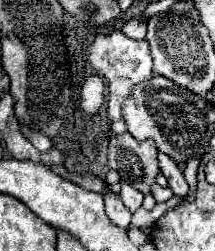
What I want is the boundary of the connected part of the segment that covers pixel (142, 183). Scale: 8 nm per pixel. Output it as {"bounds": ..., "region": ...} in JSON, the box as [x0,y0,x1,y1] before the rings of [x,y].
{"bounds":[109,133,159,195],"region":[[[129,133],[115,135],[109,139],[109,169],[117,171],[121,175],[121,181],[127,181],[131,187],[145,195],[149,193],[151,185],[155,183],[155,177],[159,175],[157,155],[159,151],[153,141],[135,141]]]}

